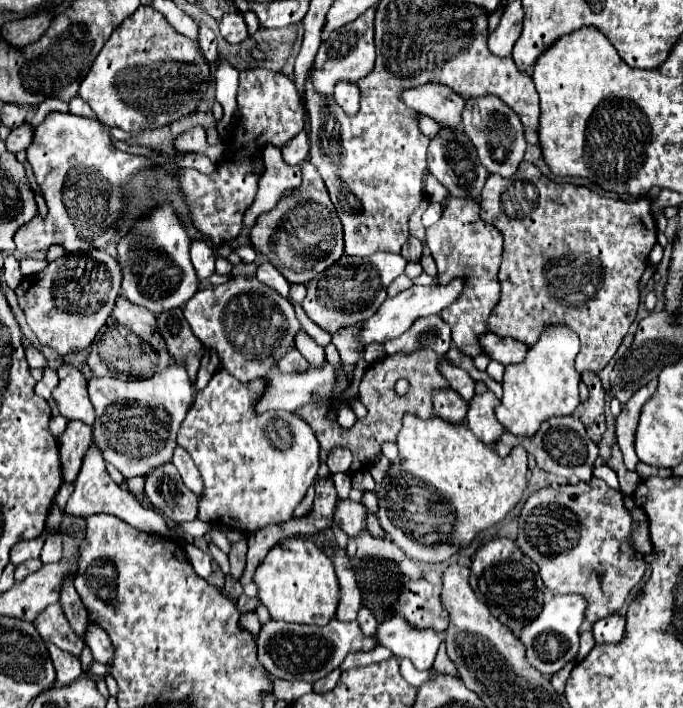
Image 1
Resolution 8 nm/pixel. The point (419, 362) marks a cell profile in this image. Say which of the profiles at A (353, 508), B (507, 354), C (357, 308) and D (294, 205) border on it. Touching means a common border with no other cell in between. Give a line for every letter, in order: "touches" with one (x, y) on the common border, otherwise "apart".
A: apart
B: apart
C: apart
D: apart

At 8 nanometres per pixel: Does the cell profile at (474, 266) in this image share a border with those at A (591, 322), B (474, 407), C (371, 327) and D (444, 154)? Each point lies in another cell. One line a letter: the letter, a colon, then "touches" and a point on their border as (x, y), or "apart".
A: touches (500, 261)
B: apart
C: touches (458, 298)
D: touches (463, 197)

